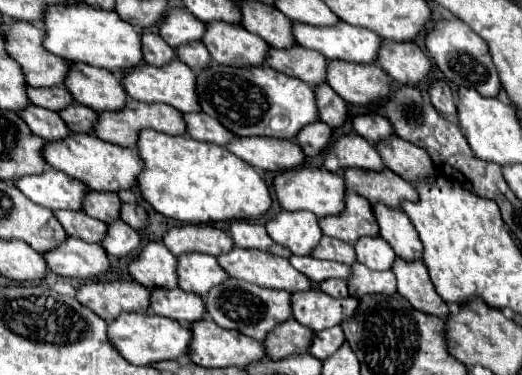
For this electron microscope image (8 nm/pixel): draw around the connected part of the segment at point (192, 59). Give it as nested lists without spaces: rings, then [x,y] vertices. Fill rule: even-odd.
[[[191,42],[191,44],[179,46],[175,52],[177,52],[177,58],[195,72],[205,70],[205,66],[211,66],[211,54],[207,54],[207,48],[203,46],[203,42]]]

